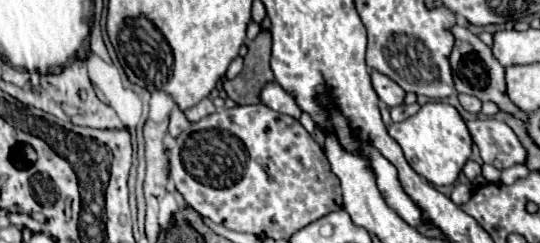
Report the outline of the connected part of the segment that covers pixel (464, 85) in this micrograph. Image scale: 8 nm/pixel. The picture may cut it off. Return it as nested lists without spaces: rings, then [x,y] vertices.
[[[456,24],[452,28],[452,34],[456,38],[454,50],[450,54],[450,64],[452,64],[452,72],[454,72],[454,84],[456,90],[462,94],[472,94],[476,98],[480,98],[482,102],[492,100],[496,102],[504,112],[510,112],[518,118],[524,120],[524,114],[510,102],[510,98],[506,96],[506,84],[504,84],[504,68],[500,66],[500,62],[492,56],[490,46],[486,46],[472,30]]]

